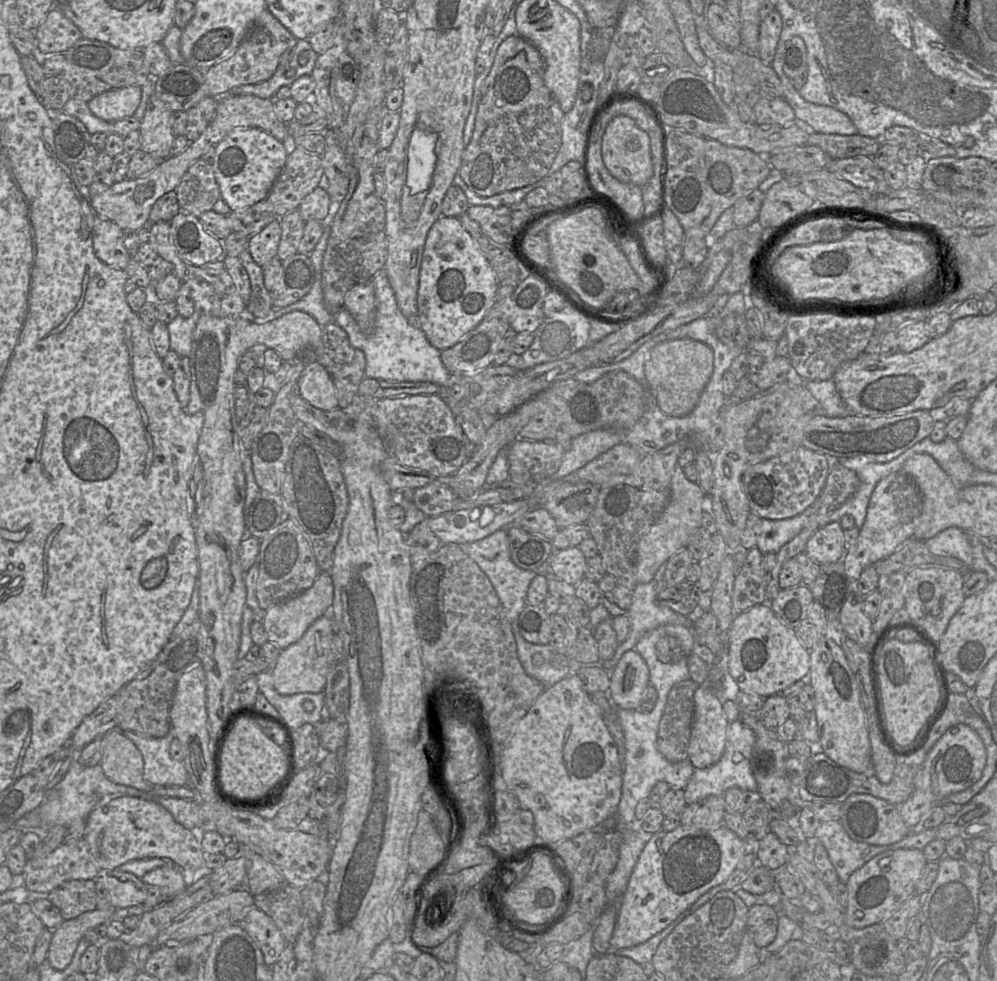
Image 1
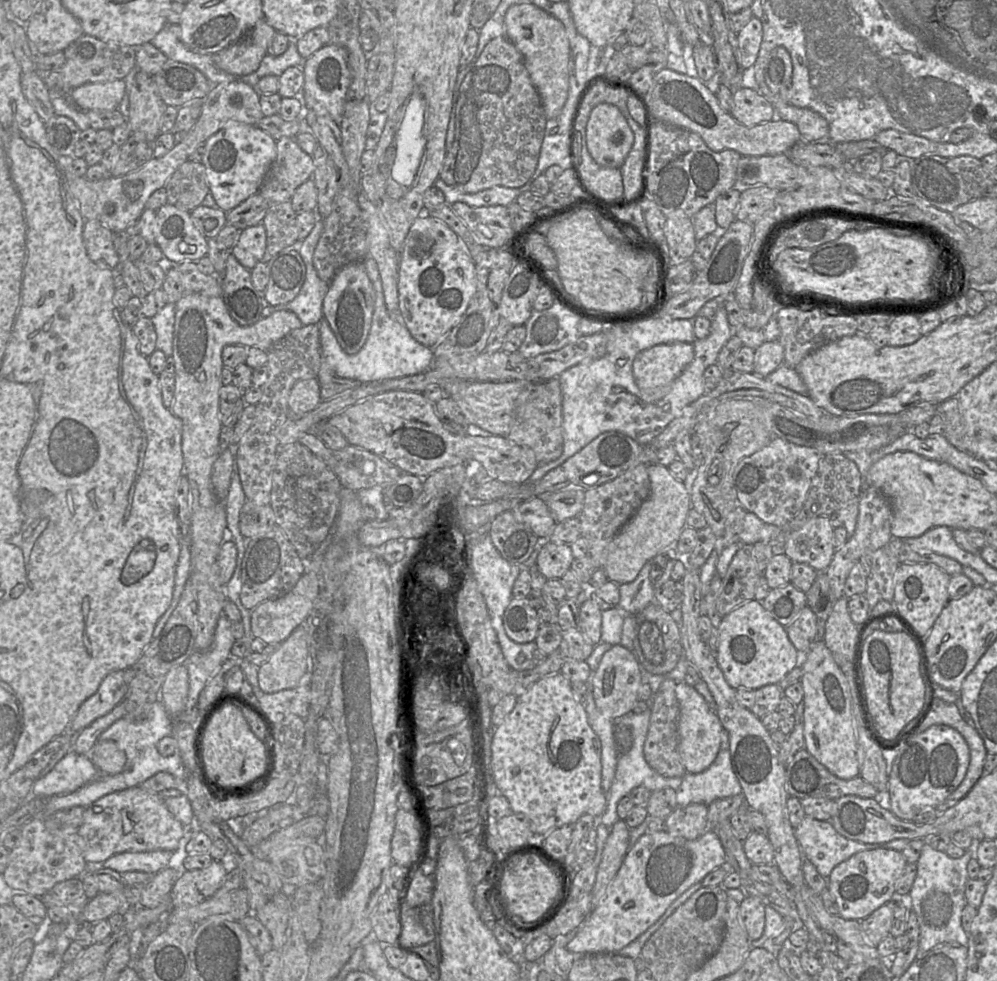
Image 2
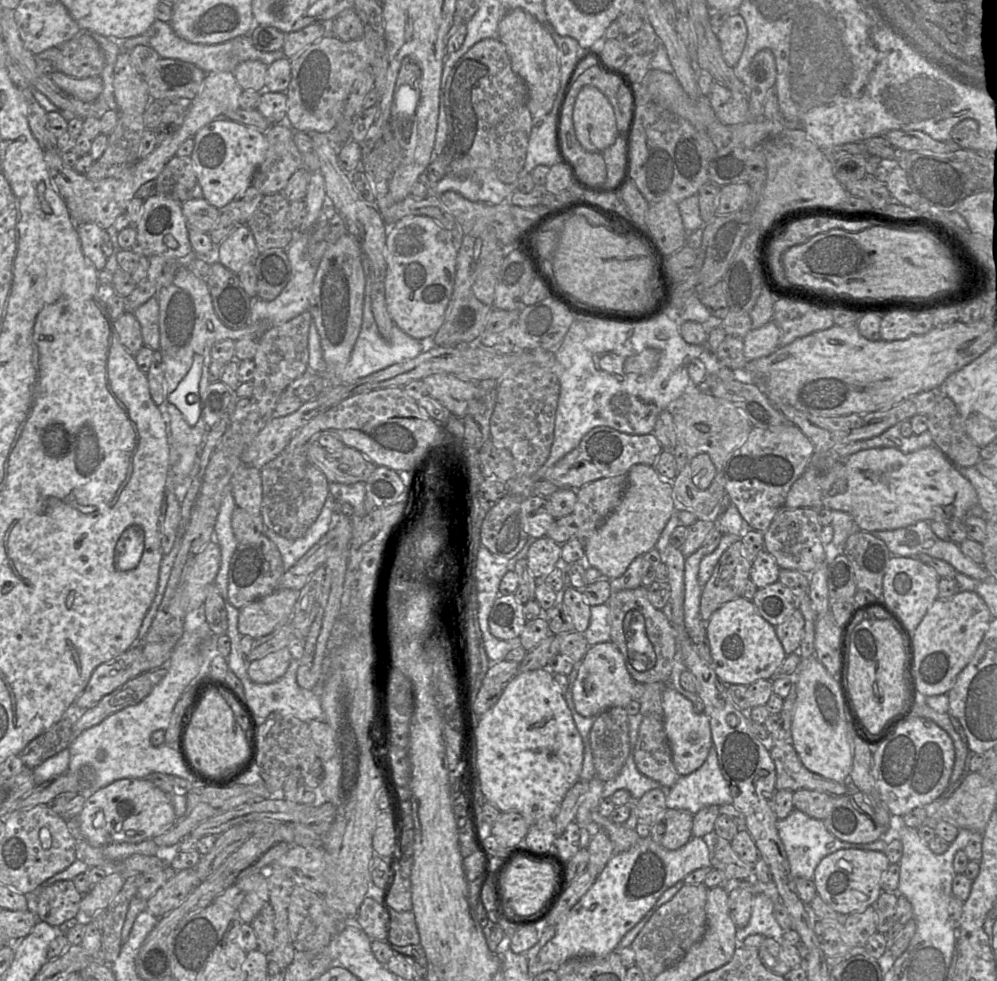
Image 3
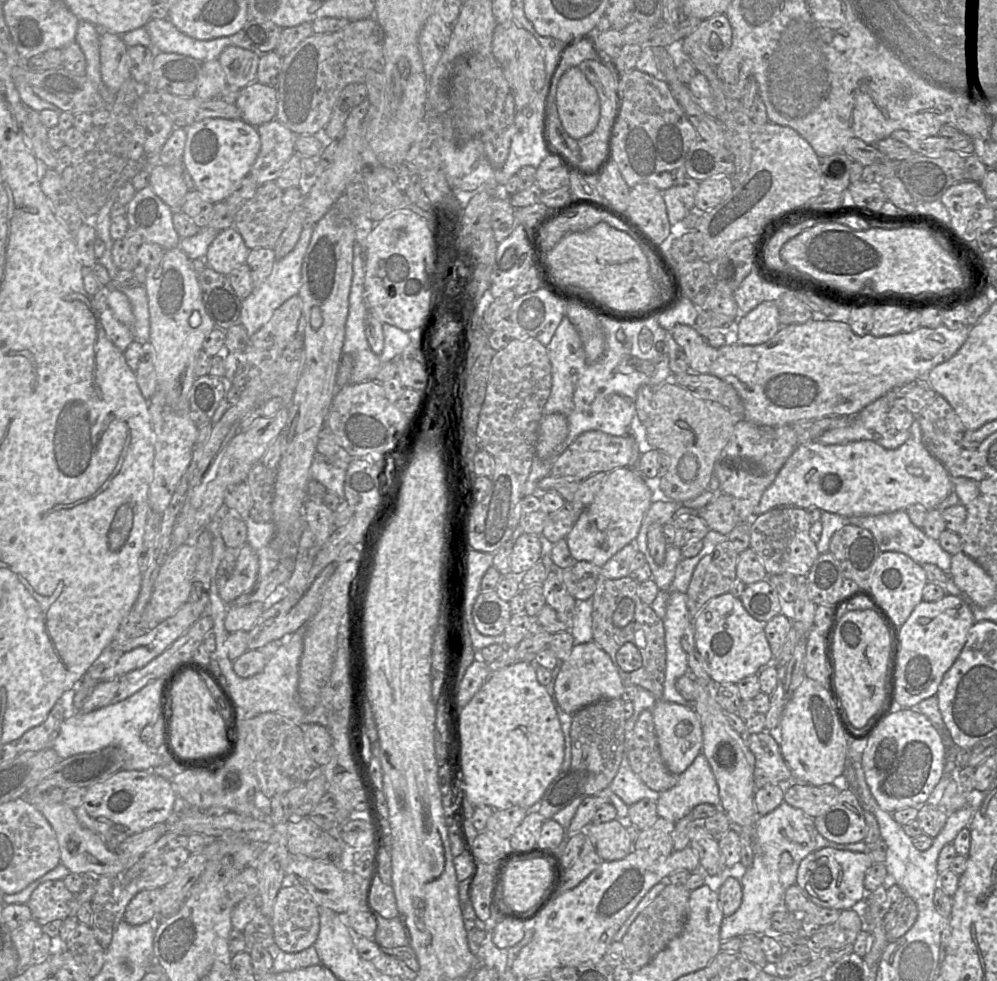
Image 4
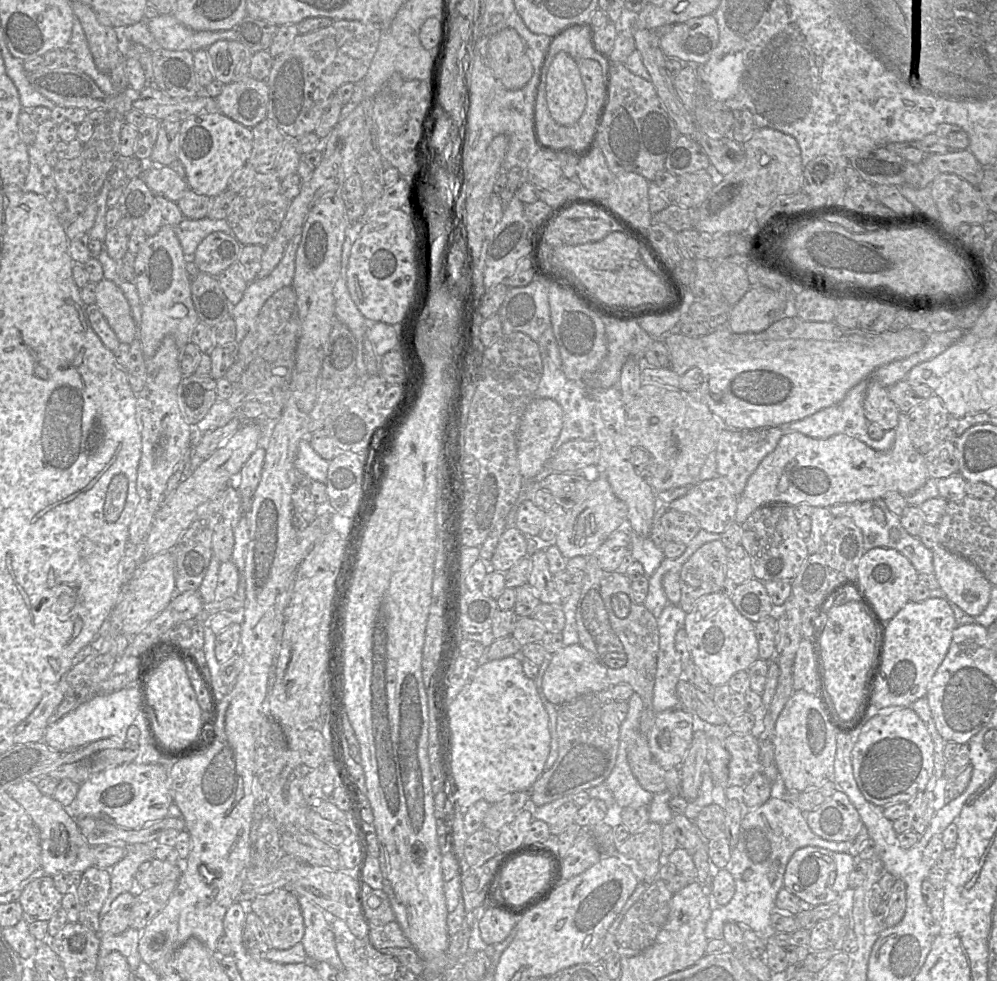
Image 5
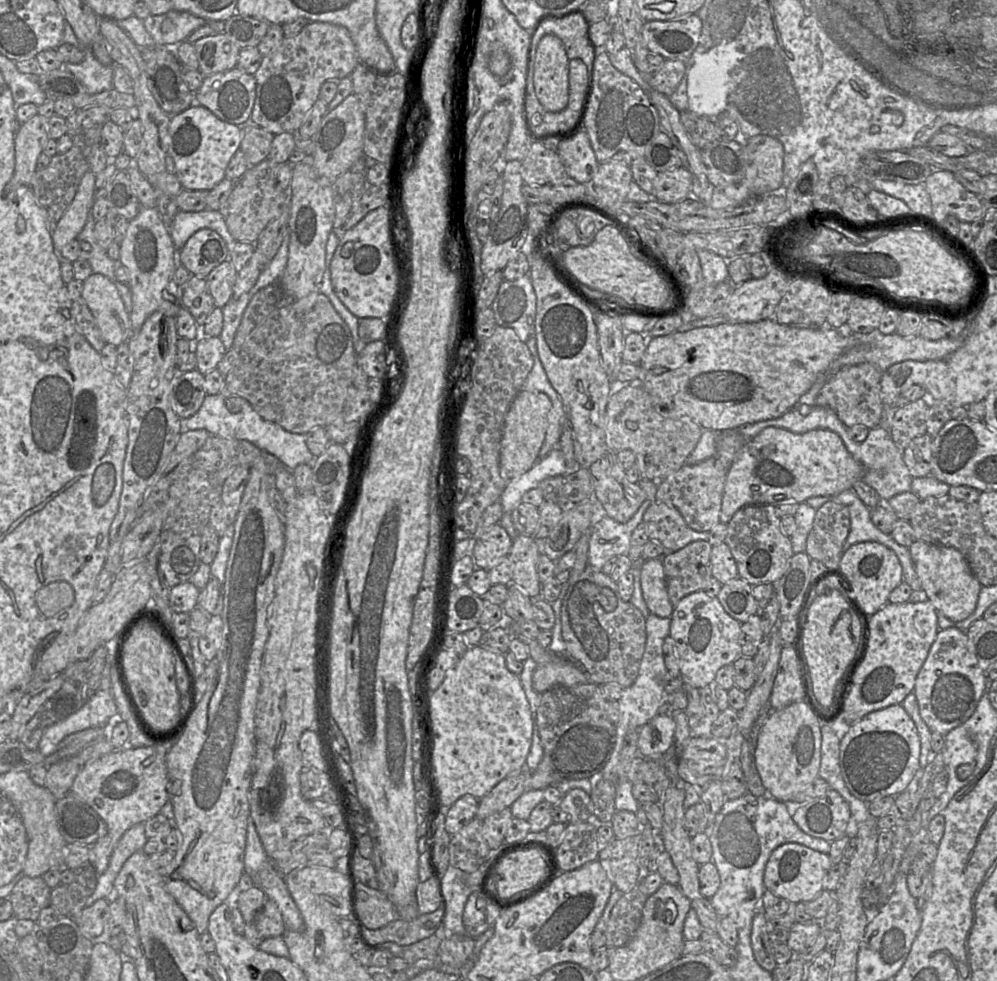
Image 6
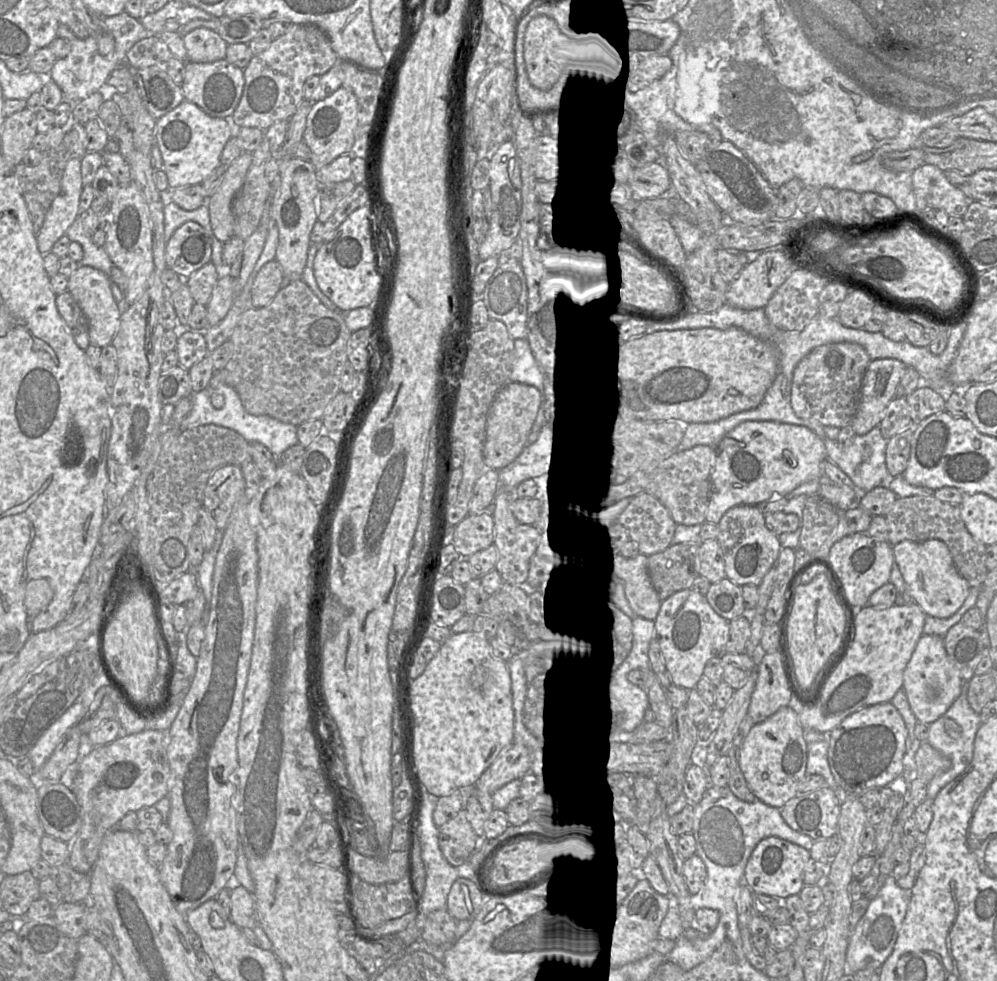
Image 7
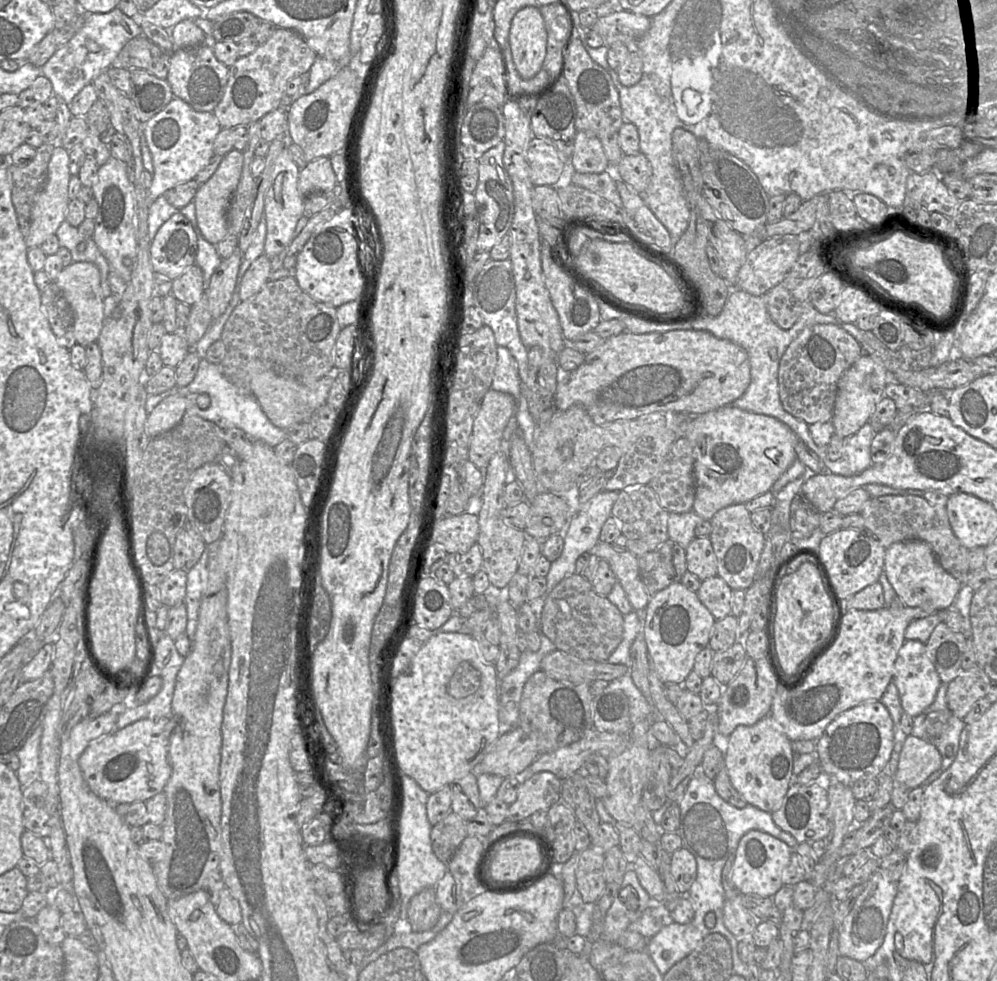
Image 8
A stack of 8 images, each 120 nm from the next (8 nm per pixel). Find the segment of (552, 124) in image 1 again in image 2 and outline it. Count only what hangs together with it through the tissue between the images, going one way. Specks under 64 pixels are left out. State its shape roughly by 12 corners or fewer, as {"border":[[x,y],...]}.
{"border":[[521,53],[459,68],[440,179],[525,185],[547,120]]}

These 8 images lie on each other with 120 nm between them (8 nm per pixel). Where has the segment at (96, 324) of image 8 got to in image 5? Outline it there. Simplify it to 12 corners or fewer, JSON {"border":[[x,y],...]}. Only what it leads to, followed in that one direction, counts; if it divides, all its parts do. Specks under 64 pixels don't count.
{"border":[[112,281],[96,283],[95,304],[120,343],[137,339],[131,307]]}

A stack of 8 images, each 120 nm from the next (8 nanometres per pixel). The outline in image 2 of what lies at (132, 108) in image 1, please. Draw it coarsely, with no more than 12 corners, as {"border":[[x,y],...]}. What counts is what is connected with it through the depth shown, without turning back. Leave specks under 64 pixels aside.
{"border":[[124,80],[87,83],[69,99],[81,110],[118,110]]}

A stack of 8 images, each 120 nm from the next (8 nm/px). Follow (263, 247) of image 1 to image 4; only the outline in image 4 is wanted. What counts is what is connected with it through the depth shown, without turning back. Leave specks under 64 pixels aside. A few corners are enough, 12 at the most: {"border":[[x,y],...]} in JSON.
{"border":[[234,227],[219,231],[205,264],[227,275],[250,249]]}

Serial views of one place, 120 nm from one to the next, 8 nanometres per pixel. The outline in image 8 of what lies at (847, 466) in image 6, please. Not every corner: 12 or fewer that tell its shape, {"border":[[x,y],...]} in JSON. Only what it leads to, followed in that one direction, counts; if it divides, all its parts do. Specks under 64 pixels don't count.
{"border":[[727,405],[691,417],[692,511],[771,491],[797,459],[778,419]]}

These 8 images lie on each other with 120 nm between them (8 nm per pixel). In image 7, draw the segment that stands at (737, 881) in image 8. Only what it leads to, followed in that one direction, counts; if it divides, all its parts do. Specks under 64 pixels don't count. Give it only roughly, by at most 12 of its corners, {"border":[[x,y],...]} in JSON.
{"border":[[761,840],[744,871],[754,894],[799,895],[809,850]]}

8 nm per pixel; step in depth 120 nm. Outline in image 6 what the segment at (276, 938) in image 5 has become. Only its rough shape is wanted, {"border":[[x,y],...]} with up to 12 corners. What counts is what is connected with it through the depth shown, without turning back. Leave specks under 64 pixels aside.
{"border":[[252,885],[238,909],[264,938],[287,930],[277,904]]}

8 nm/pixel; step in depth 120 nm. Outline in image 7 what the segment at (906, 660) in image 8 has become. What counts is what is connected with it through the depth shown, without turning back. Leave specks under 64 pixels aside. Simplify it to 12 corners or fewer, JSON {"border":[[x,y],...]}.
{"border":[[923,635],[903,685],[918,721],[943,716],[965,681],[941,636]]}

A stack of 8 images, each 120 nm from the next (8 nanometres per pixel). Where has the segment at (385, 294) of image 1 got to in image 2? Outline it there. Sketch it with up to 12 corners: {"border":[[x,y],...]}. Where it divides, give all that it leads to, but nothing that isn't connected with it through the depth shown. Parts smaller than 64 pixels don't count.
{"border":[[375,260],[368,338],[347,354],[327,319],[317,326],[337,376],[380,382],[427,371],[433,349],[388,312]]}

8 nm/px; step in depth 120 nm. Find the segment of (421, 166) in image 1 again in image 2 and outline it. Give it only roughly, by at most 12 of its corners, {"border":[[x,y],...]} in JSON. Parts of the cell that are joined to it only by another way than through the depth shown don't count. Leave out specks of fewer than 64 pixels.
{"border":[[423,98],[398,130],[392,177],[413,183],[424,154]]}

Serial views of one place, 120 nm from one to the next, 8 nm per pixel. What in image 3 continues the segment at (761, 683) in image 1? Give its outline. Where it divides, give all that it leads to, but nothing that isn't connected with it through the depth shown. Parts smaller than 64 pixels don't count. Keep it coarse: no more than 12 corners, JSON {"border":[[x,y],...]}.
{"border":[[743,597],[706,621],[727,685],[770,679],[787,654]]}

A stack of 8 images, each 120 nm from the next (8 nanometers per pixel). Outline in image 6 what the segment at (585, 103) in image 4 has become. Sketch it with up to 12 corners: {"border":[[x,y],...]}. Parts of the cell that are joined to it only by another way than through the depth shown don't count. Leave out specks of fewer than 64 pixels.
{"border":[[543,36],[533,85],[549,112],[569,101],[569,62],[562,41]]}

